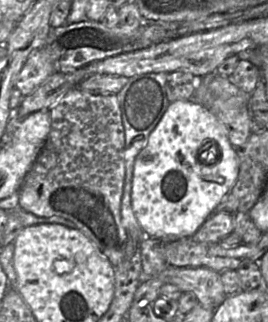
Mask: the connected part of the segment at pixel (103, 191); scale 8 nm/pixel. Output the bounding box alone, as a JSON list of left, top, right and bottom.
[18,88,127,267]

